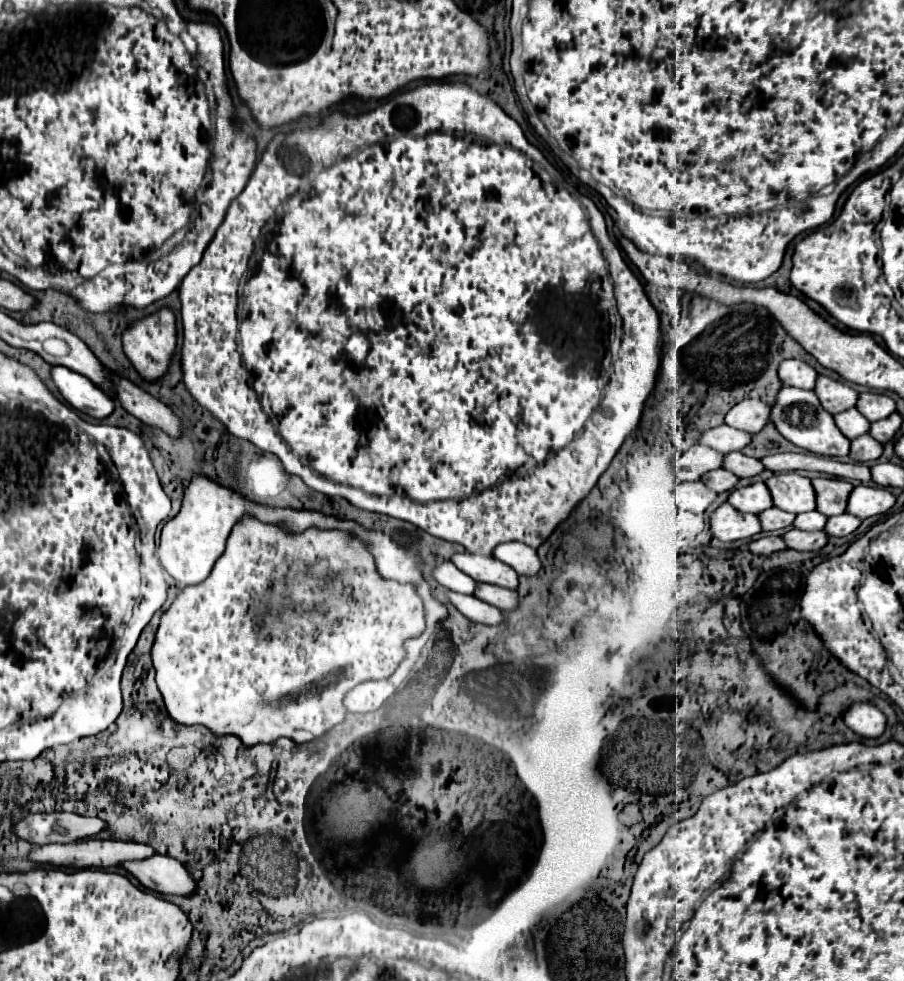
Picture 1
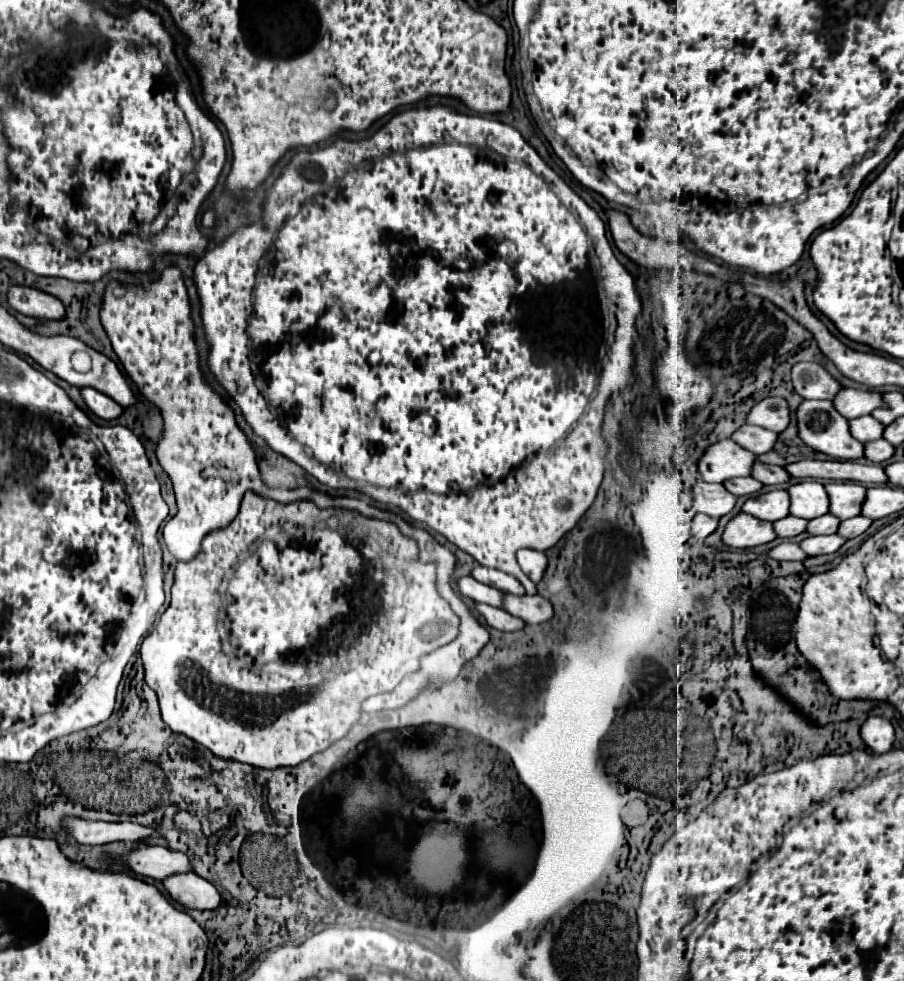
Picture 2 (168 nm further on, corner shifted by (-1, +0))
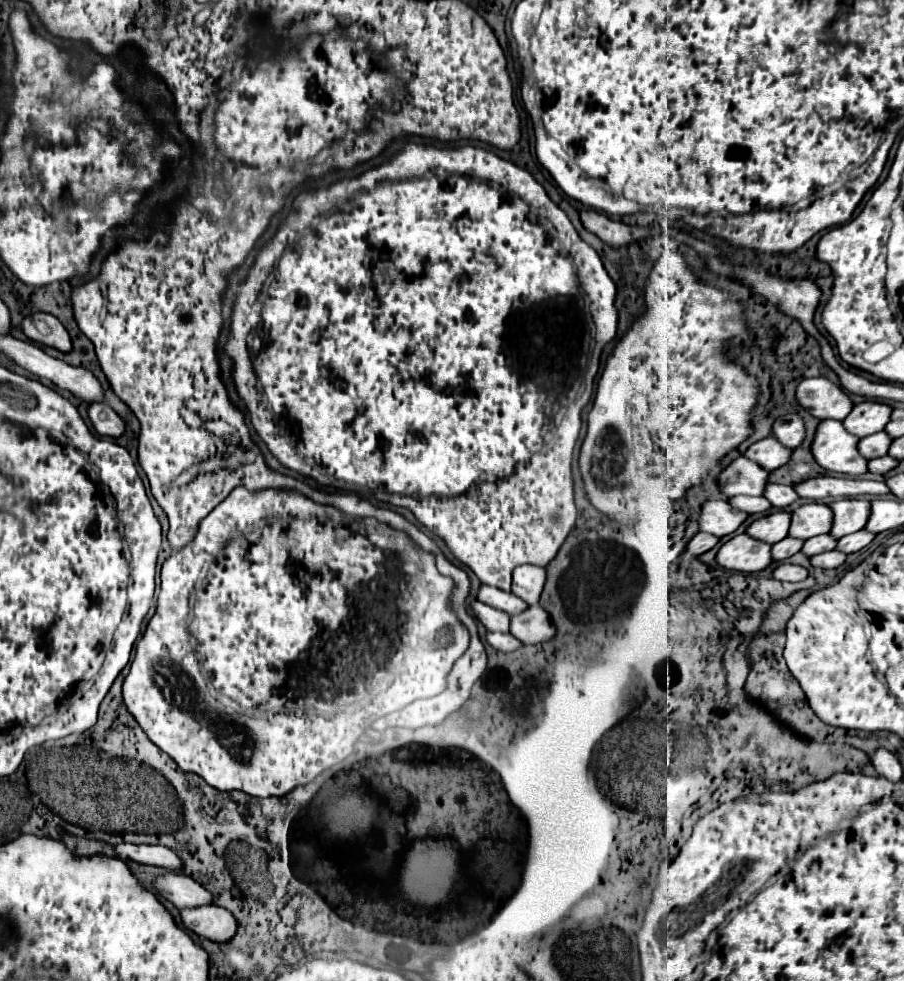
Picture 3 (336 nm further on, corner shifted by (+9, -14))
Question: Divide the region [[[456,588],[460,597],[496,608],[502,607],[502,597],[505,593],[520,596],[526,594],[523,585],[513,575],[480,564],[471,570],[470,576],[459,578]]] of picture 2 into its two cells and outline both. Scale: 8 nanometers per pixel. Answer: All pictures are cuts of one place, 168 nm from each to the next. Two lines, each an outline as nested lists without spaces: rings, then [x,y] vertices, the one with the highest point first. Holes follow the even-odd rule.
[[[478,564],[474,569],[471,570],[470,577],[473,577],[476,581],[485,583],[485,585],[490,585],[495,587],[505,593],[512,593],[513,595],[524,595],[526,594],[523,585],[513,577],[500,569],[495,569],[493,567],[485,567]]]
[[[464,576],[459,578],[456,581],[456,588],[460,597],[472,599],[477,603],[486,603],[486,605],[496,608],[502,607],[504,593],[495,587],[476,581],[473,577]]]

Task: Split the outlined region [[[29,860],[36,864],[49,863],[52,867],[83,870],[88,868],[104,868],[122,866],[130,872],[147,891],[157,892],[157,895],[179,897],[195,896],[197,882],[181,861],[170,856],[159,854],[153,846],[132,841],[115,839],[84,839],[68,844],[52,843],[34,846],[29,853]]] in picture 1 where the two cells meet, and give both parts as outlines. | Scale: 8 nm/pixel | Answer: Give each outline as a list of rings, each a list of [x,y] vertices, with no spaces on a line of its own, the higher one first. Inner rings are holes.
[[[84,839],[68,844],[52,843],[42,846],[34,846],[29,853],[29,860],[36,864],[49,863],[52,867],[61,867],[64,869],[83,870],[88,868],[118,867],[127,862],[146,860],[158,854],[153,846],[146,843],[136,843],[132,841],[118,841],[115,839]]]
[[[158,853],[146,860],[122,864],[122,868],[138,879],[143,888],[157,895],[190,897],[197,892],[197,882],[189,869],[167,855]]]

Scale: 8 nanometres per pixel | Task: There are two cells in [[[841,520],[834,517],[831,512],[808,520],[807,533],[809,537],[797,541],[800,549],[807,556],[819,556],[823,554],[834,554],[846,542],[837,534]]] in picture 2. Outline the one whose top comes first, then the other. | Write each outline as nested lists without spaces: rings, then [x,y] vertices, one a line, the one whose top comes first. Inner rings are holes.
[[[829,512],[808,520],[806,530],[809,536],[833,535],[837,533],[840,523],[841,520]]]
[[[837,533],[833,535],[809,536],[806,539],[797,541],[800,549],[802,549],[807,556],[819,556],[823,554],[834,554],[846,542],[843,537]]]

